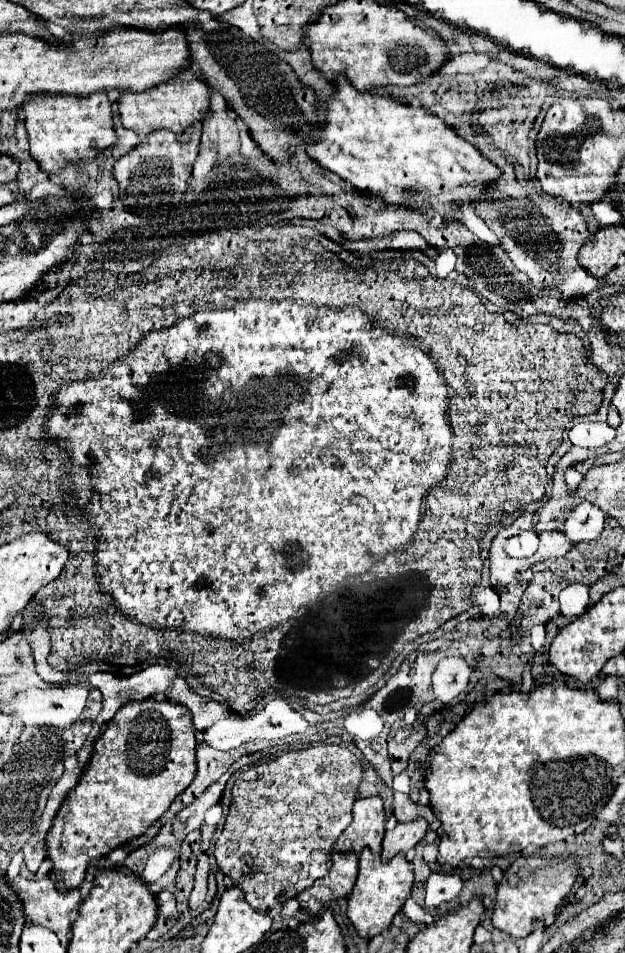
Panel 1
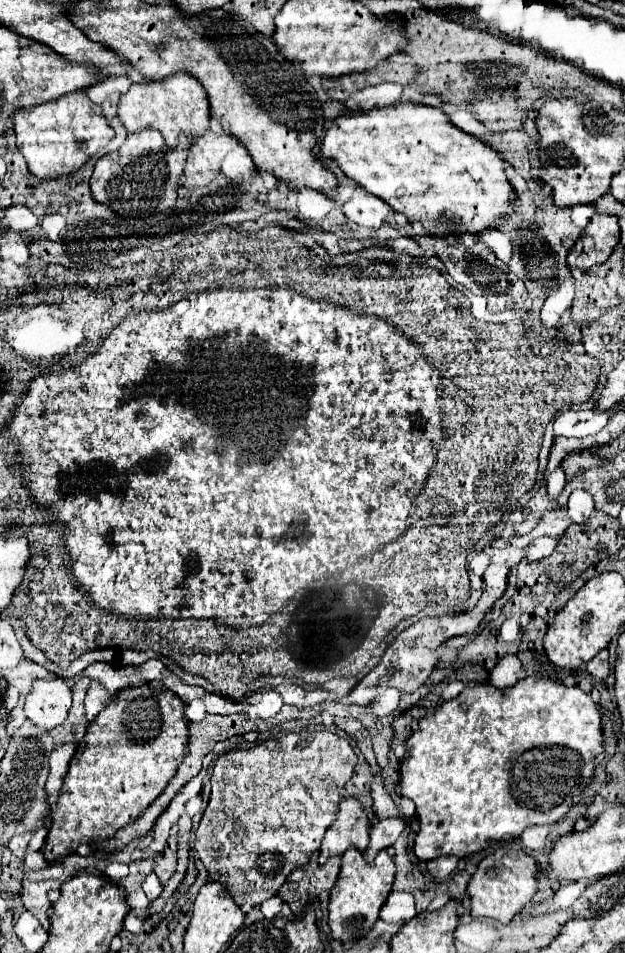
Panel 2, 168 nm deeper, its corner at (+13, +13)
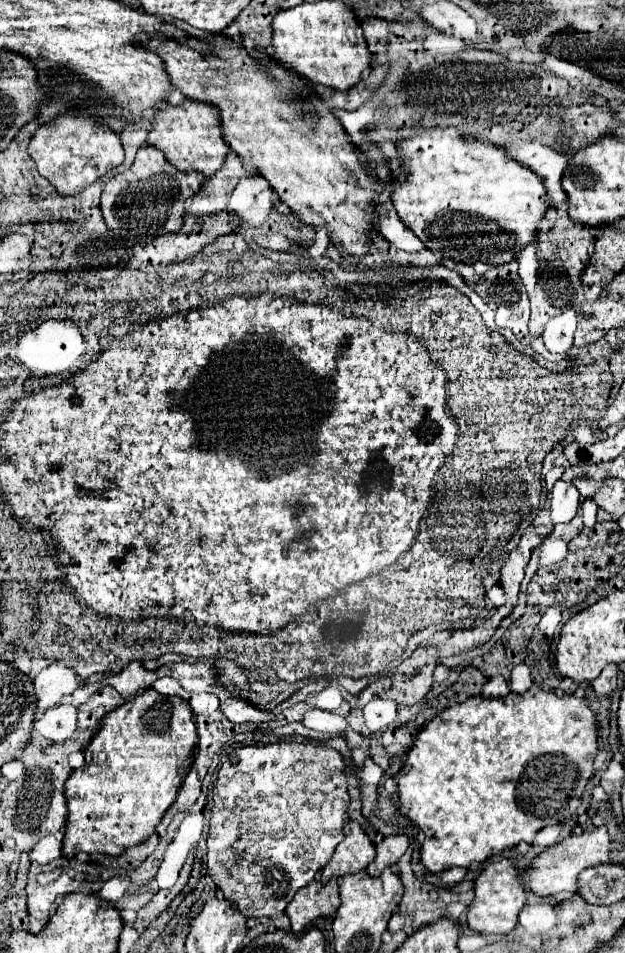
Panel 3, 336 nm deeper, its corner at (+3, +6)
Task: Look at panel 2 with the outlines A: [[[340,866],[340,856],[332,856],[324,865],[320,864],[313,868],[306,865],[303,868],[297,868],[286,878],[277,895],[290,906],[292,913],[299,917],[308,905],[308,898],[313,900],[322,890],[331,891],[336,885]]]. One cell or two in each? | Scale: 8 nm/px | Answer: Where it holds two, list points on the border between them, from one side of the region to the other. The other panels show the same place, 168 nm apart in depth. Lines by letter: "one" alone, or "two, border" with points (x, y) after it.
A: one

